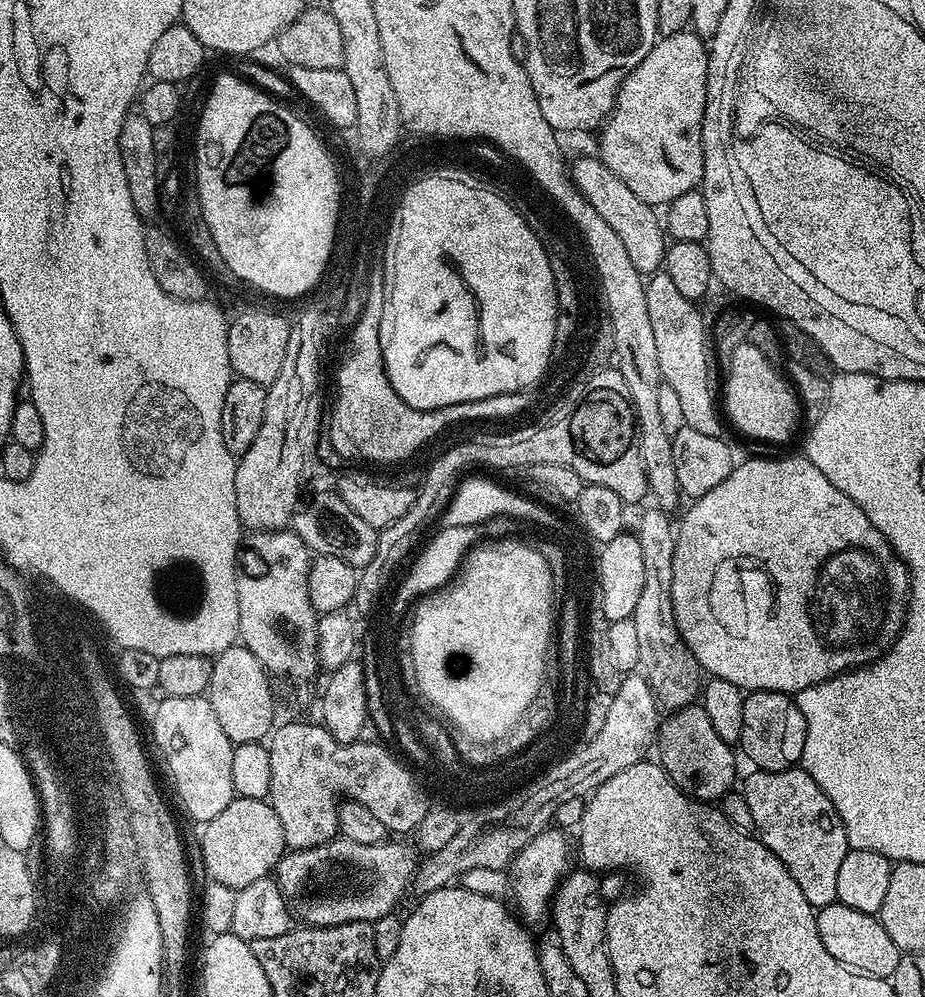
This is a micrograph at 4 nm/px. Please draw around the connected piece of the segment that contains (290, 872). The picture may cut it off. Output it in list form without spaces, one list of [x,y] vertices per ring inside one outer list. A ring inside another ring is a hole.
[[[333,838],[318,846],[289,851],[279,862],[278,883],[285,902],[292,909],[293,917],[313,928],[325,928],[346,922],[362,922],[363,920],[375,922],[383,916],[393,915],[397,911],[396,903],[406,896],[408,883],[416,870],[418,856],[412,848],[413,853],[404,844],[392,843],[391,839],[363,844],[343,838]]]

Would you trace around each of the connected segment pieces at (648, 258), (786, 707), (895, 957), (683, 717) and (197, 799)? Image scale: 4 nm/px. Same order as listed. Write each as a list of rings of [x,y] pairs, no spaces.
[[[595,155],[580,156],[570,164],[570,175],[577,191],[602,214],[603,220],[622,238],[622,246],[626,246],[626,254],[630,254],[630,262],[634,262],[634,270],[642,274],[661,271],[666,247],[666,233],[657,209],[651,204],[642,202],[618,174],[607,168]]]
[[[748,692],[744,697],[744,705],[742,706],[742,734],[738,741],[739,747],[744,747],[744,752],[753,760],[755,767],[761,772],[777,772],[778,770],[786,770],[787,768],[797,767],[800,763],[800,755],[802,754],[802,746],[806,742],[806,720],[802,718],[802,710],[798,710],[795,699],[786,692]]]
[[[839,902],[819,909],[816,913],[818,922],[818,938],[822,938],[822,946],[838,958],[848,968],[856,972],[865,972],[871,976],[890,978],[898,966],[902,955],[898,946],[886,934],[886,926],[876,916],[866,914],[862,910],[854,910],[854,906],[846,906]]]
[[[693,702],[687,708],[675,709],[663,717],[658,728],[658,746],[659,744],[660,767],[687,796],[694,800],[716,802],[721,796],[733,791],[735,784],[732,783],[736,780],[733,745],[718,738],[710,718],[706,718],[706,710],[699,703]]]
[[[207,695],[190,698],[164,696],[159,703],[158,714],[150,723],[150,729],[161,758],[168,763],[168,772],[172,775],[181,806],[199,822],[218,818],[236,796],[234,777],[230,774],[232,740],[226,738],[226,730],[222,730]]]

